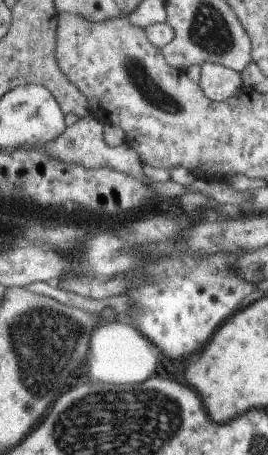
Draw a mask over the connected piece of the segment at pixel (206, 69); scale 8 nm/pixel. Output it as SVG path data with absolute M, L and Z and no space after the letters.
M201 63L199 69L201 69L199 87L209 101L215 101L215 103L227 101L229 97L233 97L243 87L241 75L235 71L229 71L221 65Z

